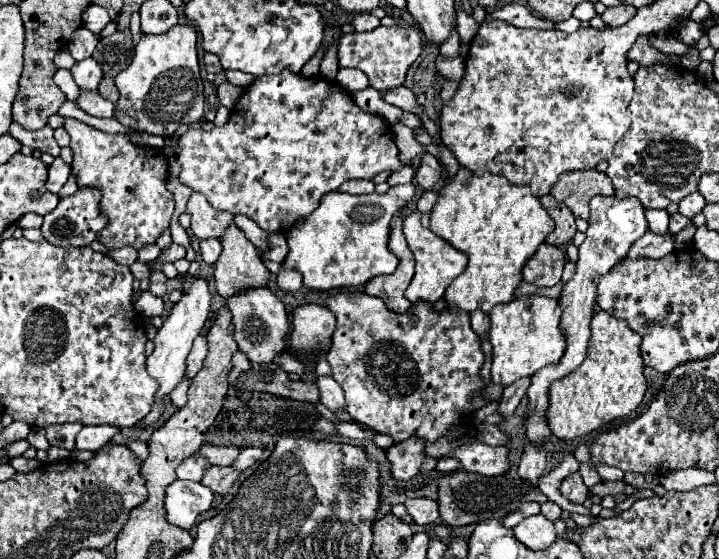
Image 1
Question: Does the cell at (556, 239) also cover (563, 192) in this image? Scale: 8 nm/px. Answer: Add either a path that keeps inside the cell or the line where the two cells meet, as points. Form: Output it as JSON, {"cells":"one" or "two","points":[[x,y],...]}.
{"cells":"two","points":[[550,194],[558,202],[566,204],[572,211],[575,219]]}

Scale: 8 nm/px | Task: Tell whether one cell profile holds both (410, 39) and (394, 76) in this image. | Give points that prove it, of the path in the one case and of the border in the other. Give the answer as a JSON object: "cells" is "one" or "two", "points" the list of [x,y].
{"cells":"one","points":[[408,59]]}

